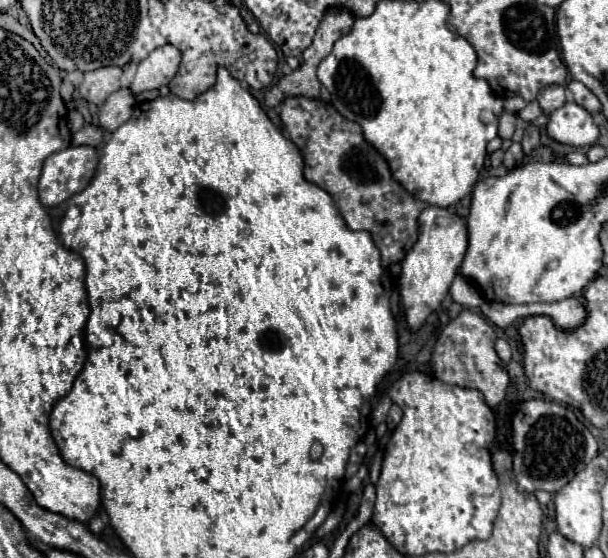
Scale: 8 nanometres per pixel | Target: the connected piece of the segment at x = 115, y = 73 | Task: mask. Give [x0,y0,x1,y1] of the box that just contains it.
[79,66,121,106]

